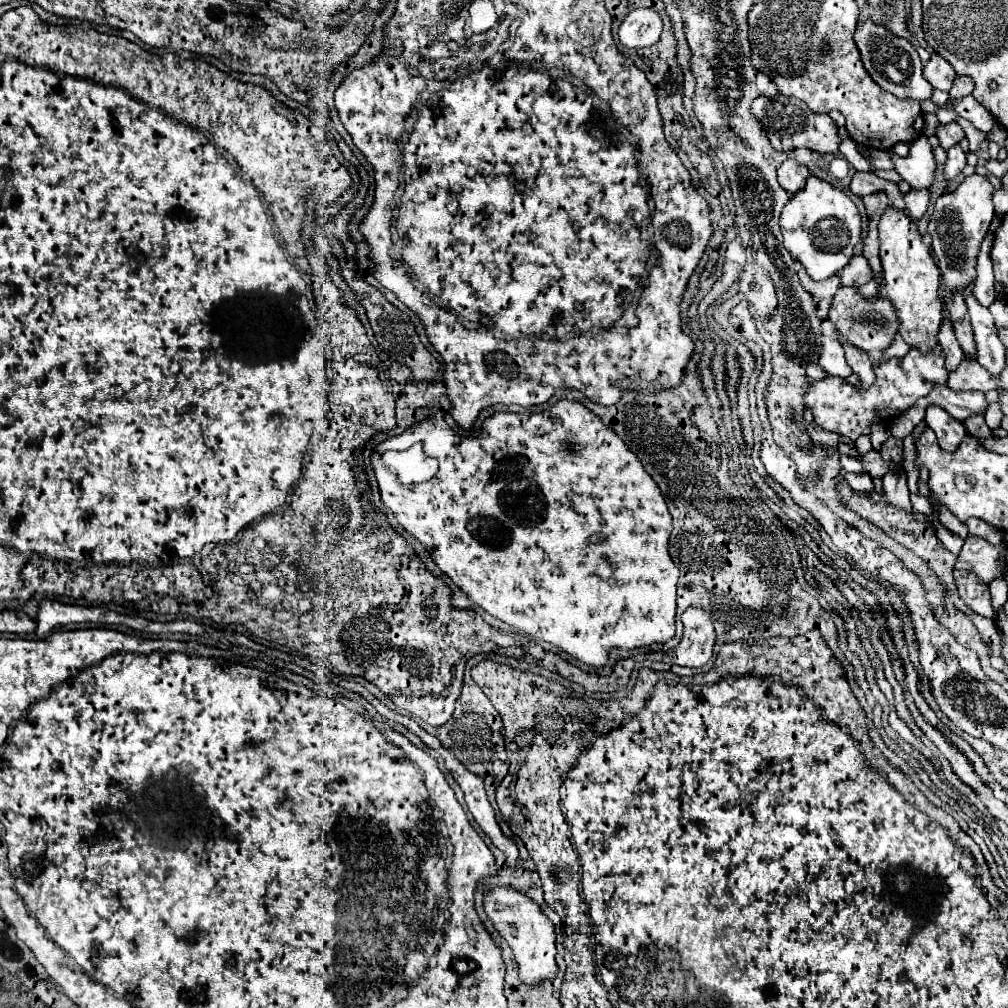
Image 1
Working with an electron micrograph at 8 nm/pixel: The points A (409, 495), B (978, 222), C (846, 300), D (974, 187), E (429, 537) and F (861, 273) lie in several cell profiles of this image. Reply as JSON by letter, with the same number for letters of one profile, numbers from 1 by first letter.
{"A":1,"B":2,"C":3,"D":2,"E":1,"F":4}

